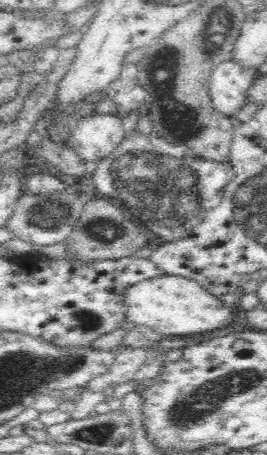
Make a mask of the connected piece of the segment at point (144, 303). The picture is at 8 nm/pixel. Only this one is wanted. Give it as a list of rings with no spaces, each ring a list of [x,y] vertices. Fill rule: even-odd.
[[[162,274],[133,284],[122,293],[127,322],[164,335],[197,335],[213,329],[233,327],[233,308],[188,277]]]

